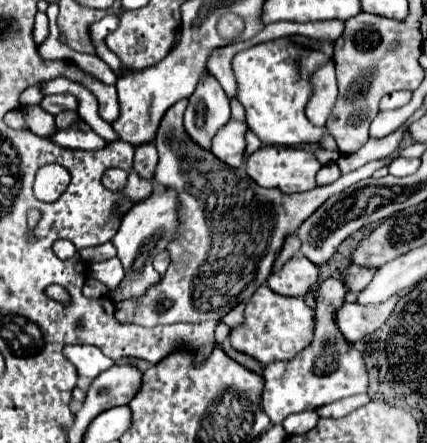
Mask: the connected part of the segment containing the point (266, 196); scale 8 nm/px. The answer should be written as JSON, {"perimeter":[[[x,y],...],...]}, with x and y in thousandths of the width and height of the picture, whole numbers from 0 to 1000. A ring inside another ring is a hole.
{"perimeter":[[[422,223],[407,233],[375,273],[370,300],[365,300],[365,336],[370,336],[370,372],[365,372],[365,413],[379,427],[407,427],[417,449],[417,517],[412,540],[393,549],[398,571],[398,603],[389,621],[379,625],[375,643],[356,648],[342,666],[323,675],[295,675],[272,684],[272,720],[281,729],[319,729],[333,738],[365,738],[365,734],[398,734],[398,729],[473,729],[473,725],[515,725],[529,707],[539,707],[557,684],[581,684],[581,675],[595,666],[595,657],[628,630],[642,585],[651,567],[660,562],[665,535],[703,512],[703,503],[726,490],[768,445],[824,422],[829,413],[871,400],[881,381],[895,372],[909,372],[913,359],[890,359],[857,368],[852,377],[801,395],[792,409],[740,422],[717,436],[698,440],[660,440],[646,427],[618,427],[600,418],[581,391],[571,386],[571,372],[539,377],[506,359],[496,341],[468,332],[464,323],[450,323],[445,305],[431,296],[431,251],[436,251],[440,223]]]}

